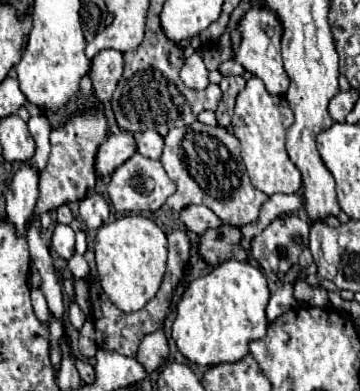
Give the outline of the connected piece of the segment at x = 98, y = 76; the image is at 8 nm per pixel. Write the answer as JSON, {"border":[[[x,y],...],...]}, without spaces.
{"border":[[[115,49],[99,51],[91,61],[89,77],[93,81],[95,97],[101,103],[109,103],[111,95],[123,75],[123,55]]]}

